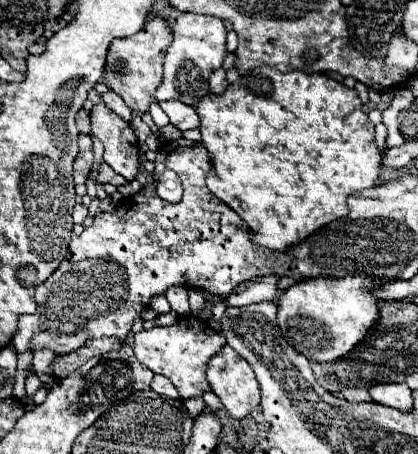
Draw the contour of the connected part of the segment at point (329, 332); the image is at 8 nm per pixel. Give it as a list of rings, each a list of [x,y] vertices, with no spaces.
[[[349,276],[349,278],[313,278],[313,280],[303,280],[303,282],[289,286],[277,298],[277,308],[279,308],[277,322],[279,322],[279,328],[285,336],[285,340],[299,354],[303,354],[309,362],[333,362],[333,360],[345,356],[379,318],[377,298],[371,294],[373,286],[379,286],[379,284],[381,282],[377,282],[373,278]]]

